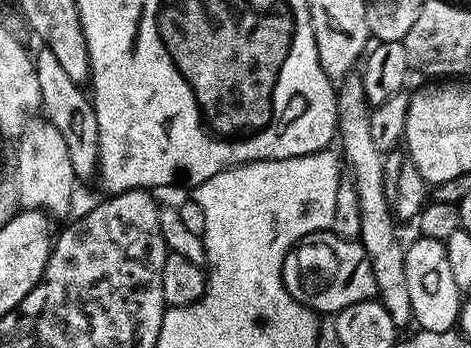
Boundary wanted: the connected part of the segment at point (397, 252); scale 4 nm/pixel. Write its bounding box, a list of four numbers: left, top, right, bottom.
[336,73,413,329]

